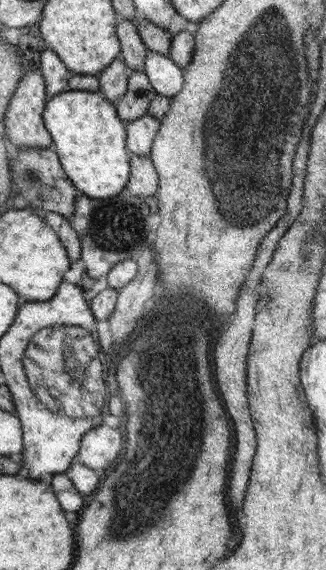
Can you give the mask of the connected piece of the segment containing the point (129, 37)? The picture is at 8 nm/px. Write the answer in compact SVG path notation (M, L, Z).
M119 19L117 36L121 43L120 59L133 71L144 71L148 49L141 40L135 23L129 19Z

